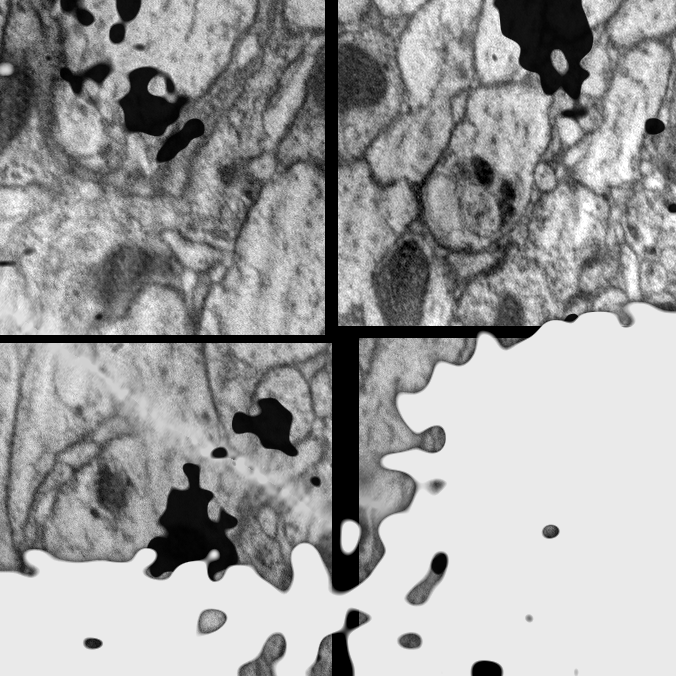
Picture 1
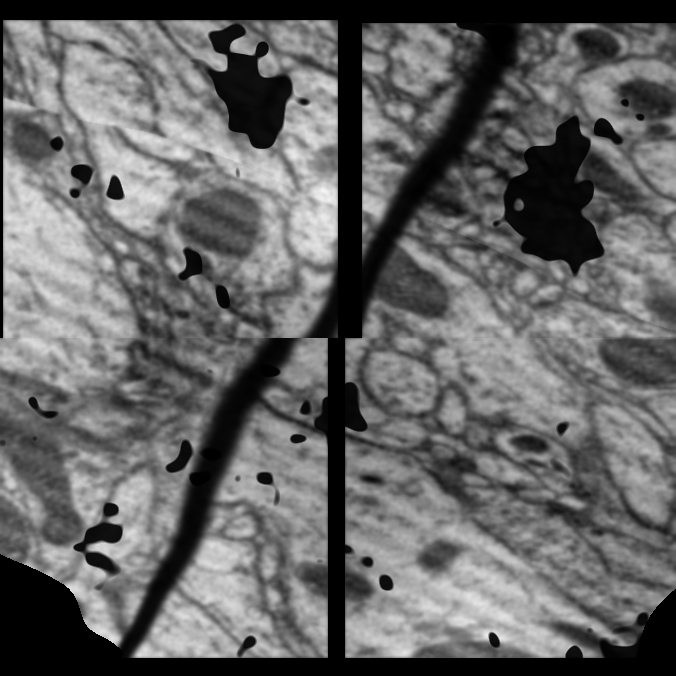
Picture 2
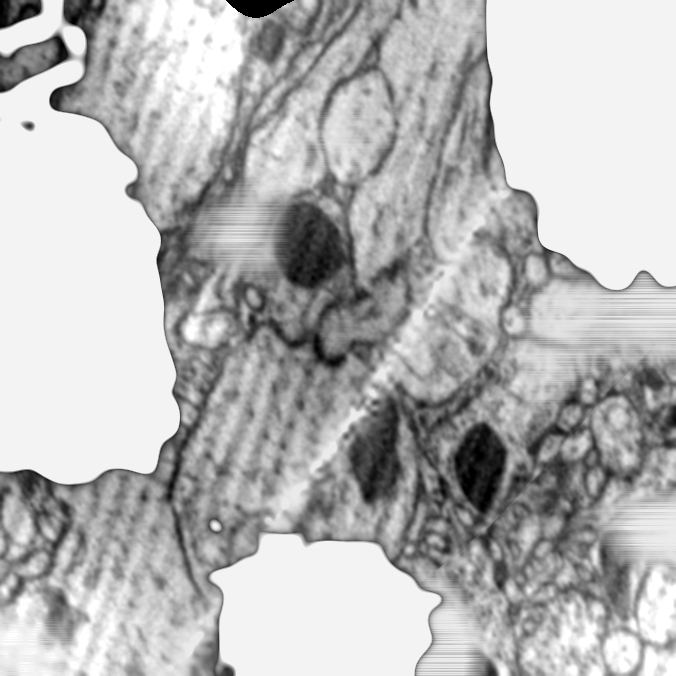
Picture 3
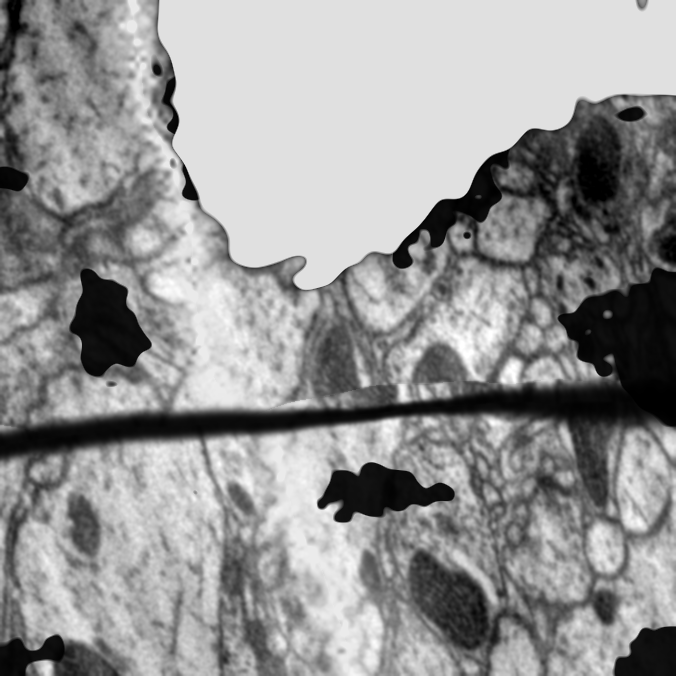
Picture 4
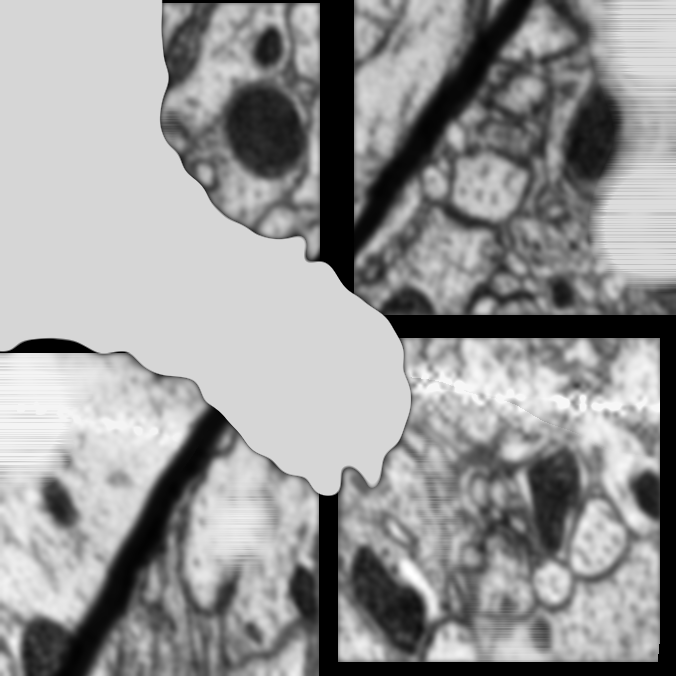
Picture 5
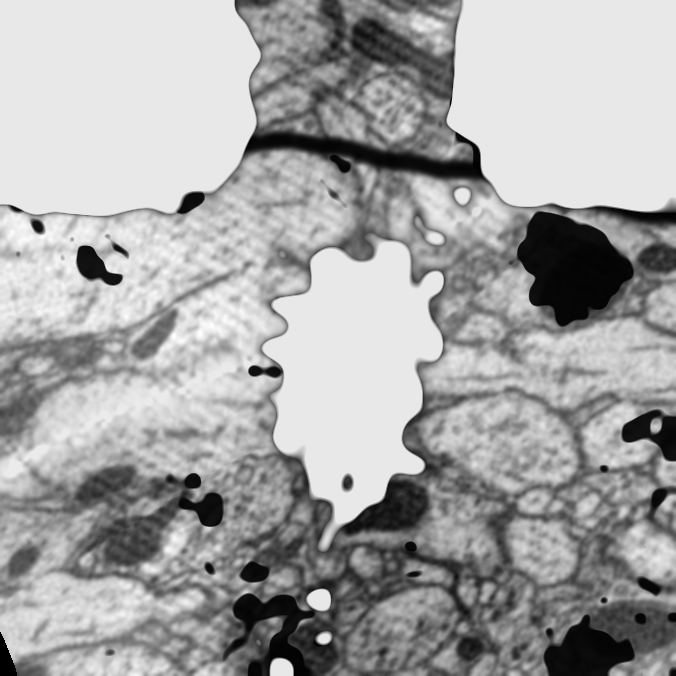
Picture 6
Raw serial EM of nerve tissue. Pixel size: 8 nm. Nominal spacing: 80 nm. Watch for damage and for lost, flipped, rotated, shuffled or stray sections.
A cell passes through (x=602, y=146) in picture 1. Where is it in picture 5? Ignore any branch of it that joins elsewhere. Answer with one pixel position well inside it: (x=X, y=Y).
(x=488, y=186)

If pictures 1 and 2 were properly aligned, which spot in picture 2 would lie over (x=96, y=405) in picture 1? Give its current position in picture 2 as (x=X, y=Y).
(x=240, y=551)

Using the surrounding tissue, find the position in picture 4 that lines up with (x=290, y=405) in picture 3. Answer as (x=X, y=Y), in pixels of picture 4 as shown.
(x=253, y=327)

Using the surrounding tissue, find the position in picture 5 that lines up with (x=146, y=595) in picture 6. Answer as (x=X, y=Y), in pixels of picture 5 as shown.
(x=458, y=624)

